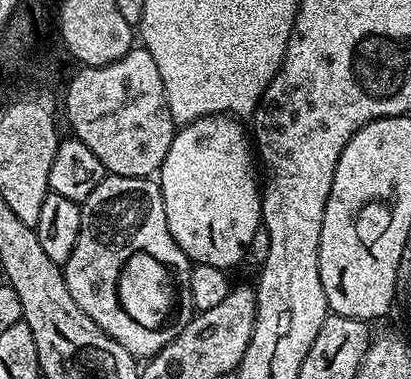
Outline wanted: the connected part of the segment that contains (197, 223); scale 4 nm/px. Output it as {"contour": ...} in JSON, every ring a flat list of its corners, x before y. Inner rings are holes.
{"contour":[[219,115,217,117,201,117,192,123,181,126,175,132,172,139,172,147,168,147,168,155,164,159,160,170,160,184,162,187,162,198,164,199,164,215,168,219,168,231,172,231,172,239,184,251,184,255,189,257,194,265,207,265,208,267,220,267,221,269,233,270,233,265,238,265,246,257,248,243,252,243,252,235,262,225,262,191,260,188,260,177,254,174,256,169,256,153,252,148,252,137,249,132,242,130,243,122,229,115]]}

